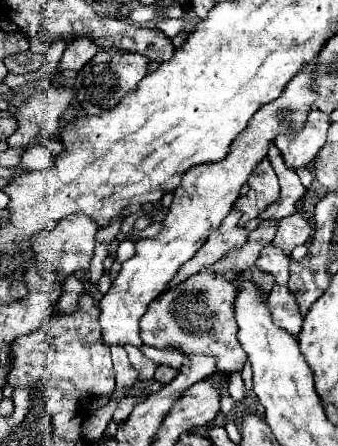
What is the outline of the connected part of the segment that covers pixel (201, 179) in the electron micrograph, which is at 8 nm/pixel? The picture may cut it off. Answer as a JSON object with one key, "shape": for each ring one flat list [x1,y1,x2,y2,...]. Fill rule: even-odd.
{"shape":[[317,56,309,64,305,64,305,68,297,72,297,76,293,76,285,92,281,94,281,98,277,98,273,104,265,104,265,108,261,108,253,116,253,120,249,122,249,128,237,138,229,156,225,156,219,162,197,164,183,174,181,186,173,192,173,204,169,208,169,214,163,218,163,228,155,236,151,238,135,236,133,240,135,256,121,264,117,278,113,280,109,292,103,296,99,304,103,344,107,346,143,344,139,338,139,320,145,314,149,302,153,302,161,292,165,292,169,280,175,276,179,266,185,264,205,244,205,240,215,228,219,228,219,224,225,220,235,200,239,198,241,186,247,182,257,162,261,162,267,156,269,144,279,134,293,138,305,126,309,108,317,100,317,92,313,90,315,66,317,66],[281,108,285,108,289,116,281,116]]}

